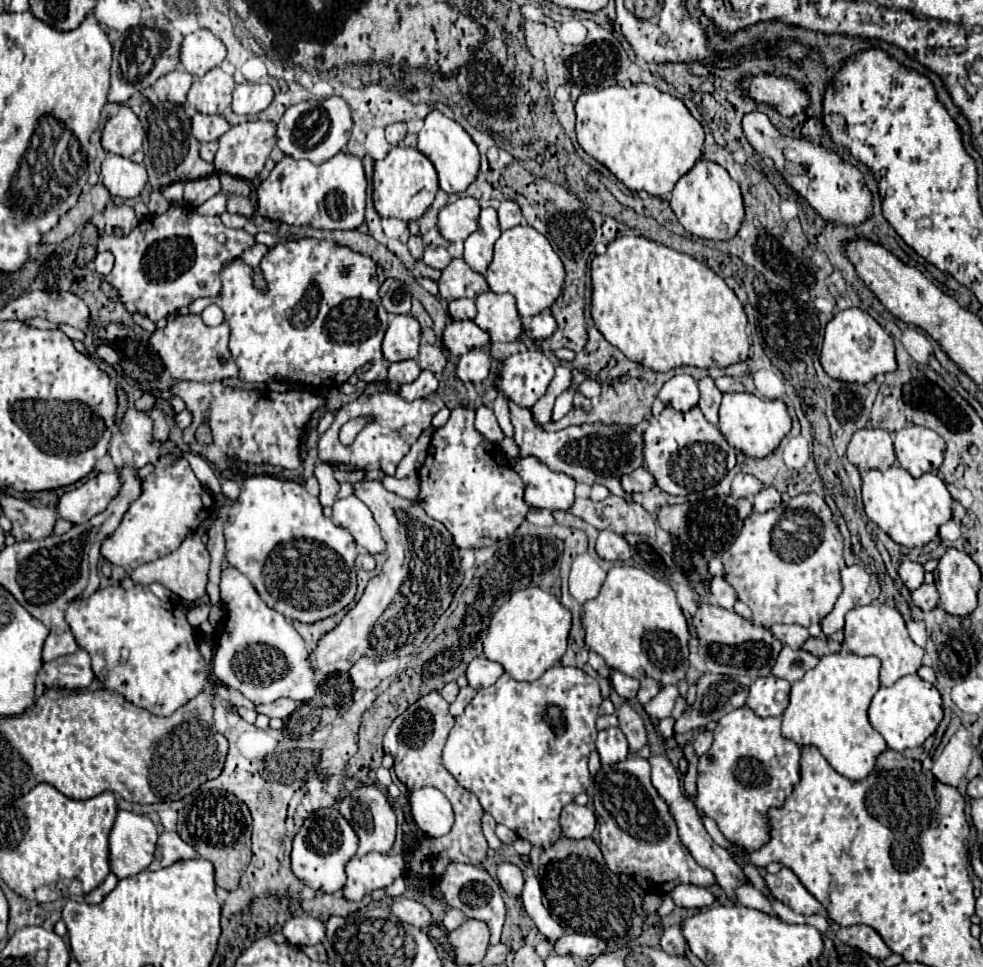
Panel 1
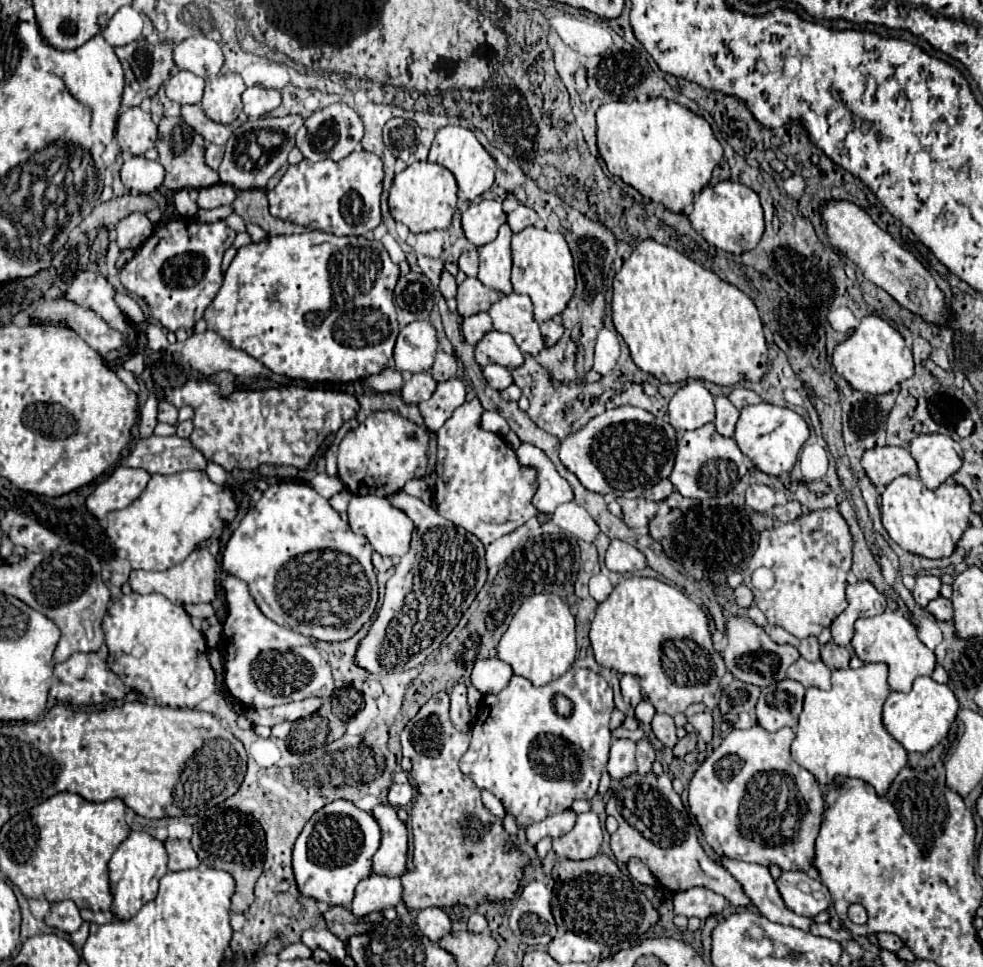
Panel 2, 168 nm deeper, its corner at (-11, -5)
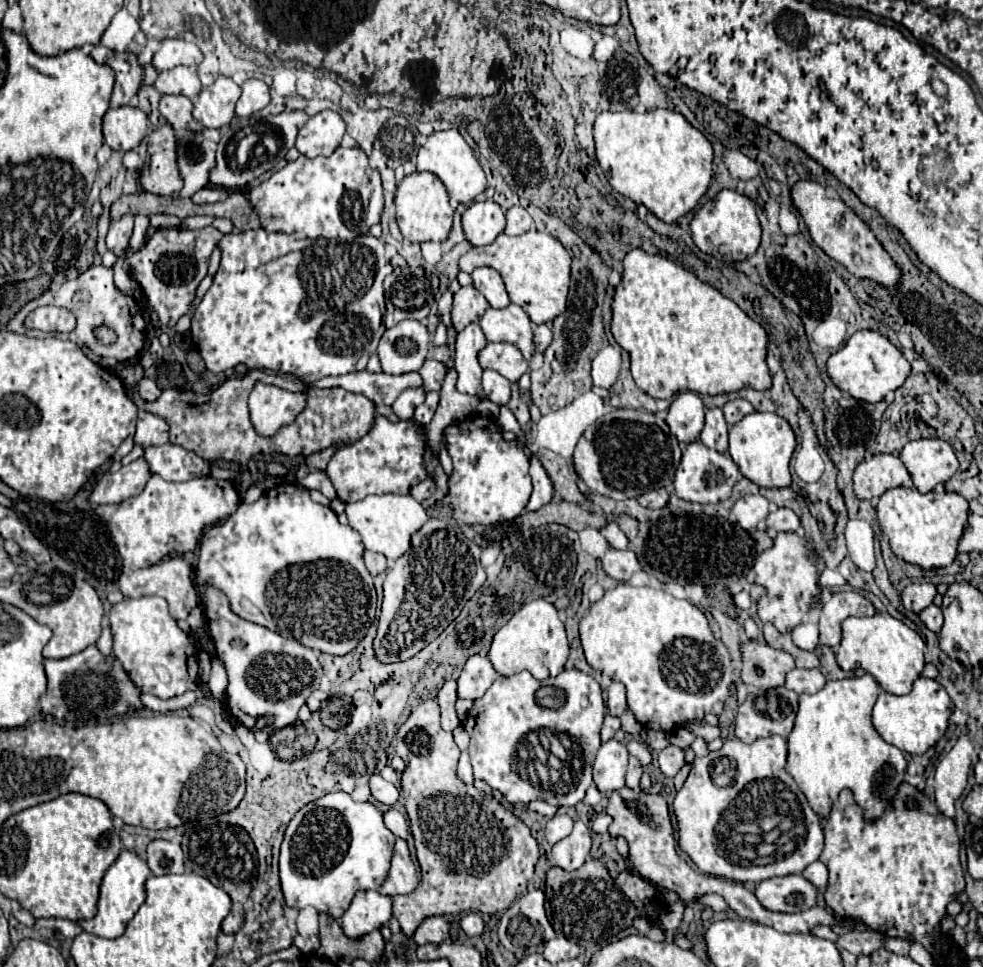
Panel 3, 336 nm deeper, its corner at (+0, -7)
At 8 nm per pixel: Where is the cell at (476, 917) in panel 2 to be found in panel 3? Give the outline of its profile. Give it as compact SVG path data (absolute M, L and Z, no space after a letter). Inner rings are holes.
M466 913L460 921L460 927L464 929L464 933L468 937L472 937L472 935L480 935L484 931L484 921L478 913Z

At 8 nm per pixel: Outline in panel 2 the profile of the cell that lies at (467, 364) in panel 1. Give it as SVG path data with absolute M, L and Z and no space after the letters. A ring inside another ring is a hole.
M487 365L483 369L483 373L485 373L485 379L487 379L489 387L493 387L495 391L503 391L503 389L507 389L513 383L511 371L501 367L501 365Z

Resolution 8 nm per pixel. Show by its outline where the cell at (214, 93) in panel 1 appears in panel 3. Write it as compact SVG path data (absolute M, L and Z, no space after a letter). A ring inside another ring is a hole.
M218 77L212 85L204 87L198 95L198 101L194 103L194 117L208 129L220 129L222 125L228 125L234 117L234 105L240 97L240 87L230 79L230 77Z

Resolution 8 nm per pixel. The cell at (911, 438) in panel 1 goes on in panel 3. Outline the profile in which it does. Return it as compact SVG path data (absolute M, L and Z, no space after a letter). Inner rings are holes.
M936 437L908 441L900 451L900 459L920 493L928 493L938 483L946 483L958 469L958 459L950 443Z

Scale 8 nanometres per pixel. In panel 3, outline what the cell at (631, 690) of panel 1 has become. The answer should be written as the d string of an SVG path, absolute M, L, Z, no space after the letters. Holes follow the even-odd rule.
M614 681L614 683L608 687L606 693L608 693L608 711L610 711L612 715L622 715L622 713L628 709L624 685Z

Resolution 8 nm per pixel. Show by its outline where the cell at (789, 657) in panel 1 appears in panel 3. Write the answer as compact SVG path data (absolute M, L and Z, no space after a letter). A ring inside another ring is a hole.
M792 669L786 673L786 689L796 693L816 693L824 687L826 679L820 669Z

